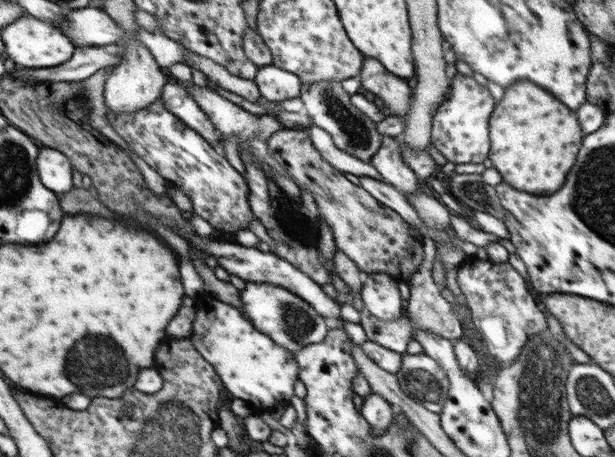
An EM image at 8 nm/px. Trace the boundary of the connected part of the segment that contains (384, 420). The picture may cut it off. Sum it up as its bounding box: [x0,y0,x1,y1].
[361,393,393,437]

